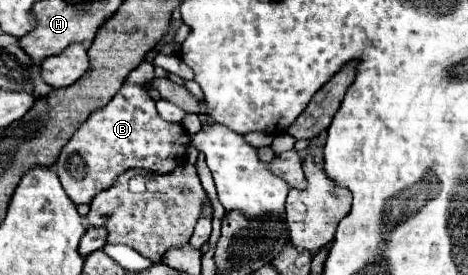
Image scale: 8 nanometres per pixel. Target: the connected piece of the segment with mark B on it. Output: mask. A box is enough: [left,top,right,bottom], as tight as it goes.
[54,62,190,206]

